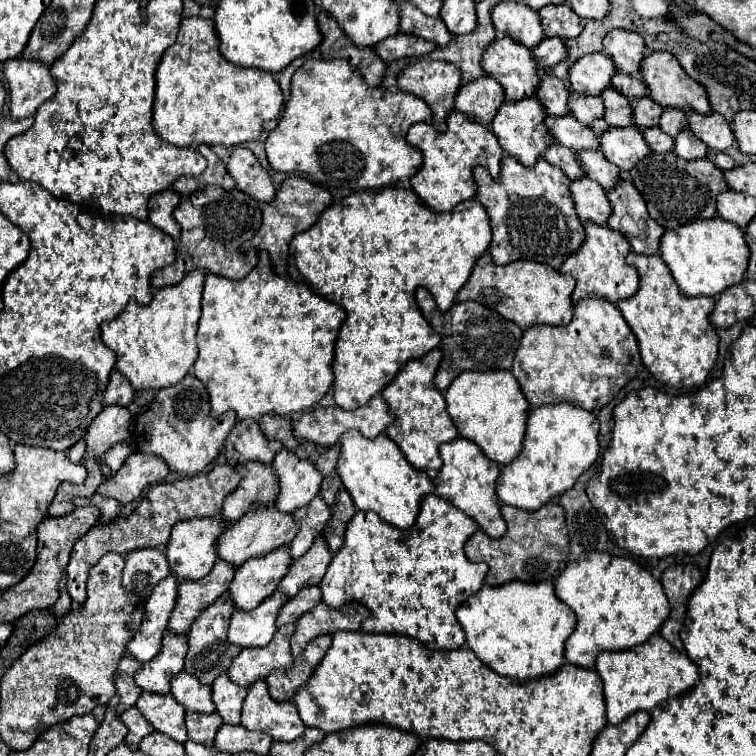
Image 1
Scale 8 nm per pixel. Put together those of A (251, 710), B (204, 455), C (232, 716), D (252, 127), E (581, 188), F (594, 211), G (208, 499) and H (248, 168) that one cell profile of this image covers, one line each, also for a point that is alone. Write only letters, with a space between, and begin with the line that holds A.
A
B
C
D
E F
G
H

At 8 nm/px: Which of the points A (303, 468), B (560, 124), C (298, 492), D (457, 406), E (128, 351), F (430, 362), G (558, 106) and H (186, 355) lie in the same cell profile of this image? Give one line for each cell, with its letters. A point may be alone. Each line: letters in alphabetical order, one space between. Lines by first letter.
A C
B
D
E H
F
G

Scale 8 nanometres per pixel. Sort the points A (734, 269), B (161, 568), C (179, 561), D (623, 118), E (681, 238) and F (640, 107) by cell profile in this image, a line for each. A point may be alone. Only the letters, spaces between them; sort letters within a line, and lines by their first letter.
A E
B
C
D
F

